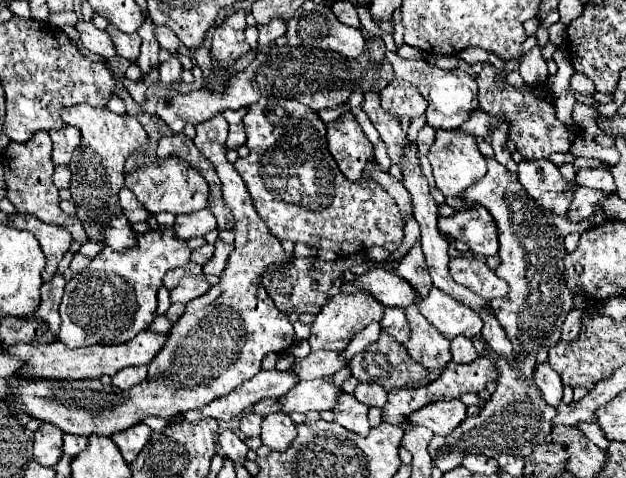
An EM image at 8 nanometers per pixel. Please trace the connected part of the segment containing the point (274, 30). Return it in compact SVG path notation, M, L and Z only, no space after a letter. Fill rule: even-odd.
M276 19L276 21L272 21L272 23L264 25L264 27L260 27L258 47L256 47L256 49L252 49L252 51L260 51L262 47L270 45L274 39L278 39L278 37L280 37L280 35L284 35L284 33L286 33L286 31L284 31L284 21L280 21L280 19Z

